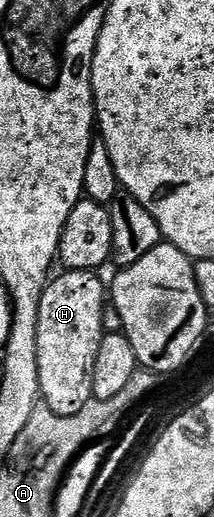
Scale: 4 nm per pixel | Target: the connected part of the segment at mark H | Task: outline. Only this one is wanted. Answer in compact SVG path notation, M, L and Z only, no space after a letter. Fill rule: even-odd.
M77 269L61 272L61 277L53 276L49 280L48 285L44 288L42 295L42 303L38 307L38 379L40 380L40 396L43 404L50 410L54 411L54 415L78 415L78 411L82 411L82 407L86 407L86 403L92 400L92 380L94 379L94 359L98 359L98 347L100 341L104 338L105 332L102 327L102 311L106 304L106 285L99 281L95 272L89 271L83 273Z

